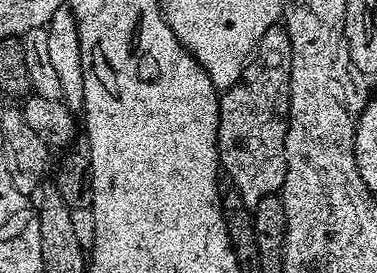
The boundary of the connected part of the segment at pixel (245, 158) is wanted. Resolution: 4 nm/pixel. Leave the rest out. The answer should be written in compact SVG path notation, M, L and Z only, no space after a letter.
M276 26L261 34L255 51L251 53L241 78L219 97L219 163L222 171L231 179L230 187L241 194L241 202L253 209L261 198L274 196L280 191L287 173L285 158L285 138L291 105L291 63L293 54L289 46L286 28Z

